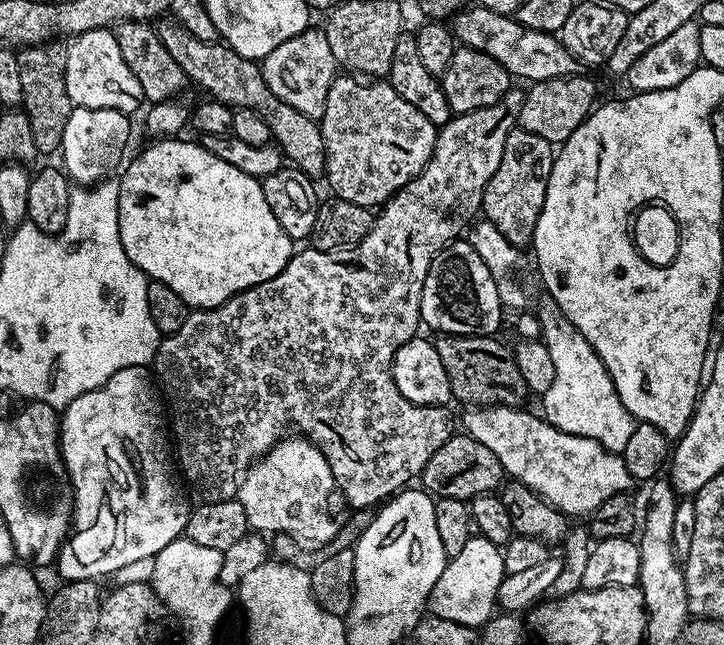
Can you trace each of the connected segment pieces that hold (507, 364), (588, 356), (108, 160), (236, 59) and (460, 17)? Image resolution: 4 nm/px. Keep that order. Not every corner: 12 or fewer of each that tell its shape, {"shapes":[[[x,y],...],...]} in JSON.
{"shapes":[[[496,336],[435,337],[464,406],[507,408],[530,396]],[[538,314],[544,419],[623,453],[637,421],[574,322]],[[74,106],[59,151],[80,186],[107,179],[131,117]],[[171,18],[164,48],[211,99],[262,114],[300,171],[324,176],[320,125],[274,98],[261,65]],[[479,6],[451,17],[461,45],[517,81],[574,76],[580,61],[551,32]]]}

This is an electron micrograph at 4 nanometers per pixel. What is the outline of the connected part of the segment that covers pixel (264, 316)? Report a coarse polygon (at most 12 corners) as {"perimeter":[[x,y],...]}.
{"perimeter":[[524,92],[439,125],[351,248],[189,311],[154,376],[201,501],[293,429],[372,508],[453,436],[402,398],[432,260]]}

